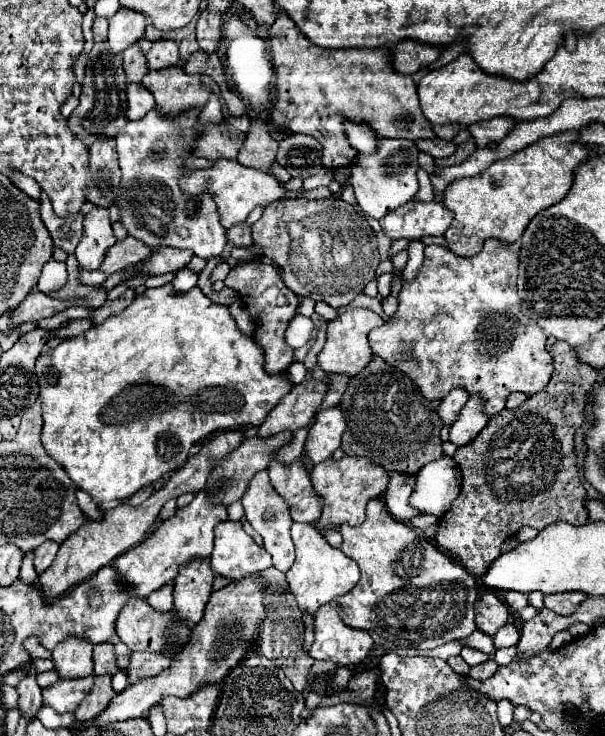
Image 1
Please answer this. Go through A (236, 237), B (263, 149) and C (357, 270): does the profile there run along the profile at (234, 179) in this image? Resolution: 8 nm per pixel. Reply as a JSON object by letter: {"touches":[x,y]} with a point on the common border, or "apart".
{"A":{"touches":[235,224]},"B":{"touches":[251,167]},"C":{"touches":[274,202]}}

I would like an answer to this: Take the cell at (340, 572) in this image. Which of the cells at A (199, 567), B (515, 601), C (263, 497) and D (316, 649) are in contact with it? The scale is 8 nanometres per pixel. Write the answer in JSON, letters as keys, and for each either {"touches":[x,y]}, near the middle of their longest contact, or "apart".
{"A":"apart","B":"apart","C":{"touches":[293,545]},"D":{"touches":[324,604]}}

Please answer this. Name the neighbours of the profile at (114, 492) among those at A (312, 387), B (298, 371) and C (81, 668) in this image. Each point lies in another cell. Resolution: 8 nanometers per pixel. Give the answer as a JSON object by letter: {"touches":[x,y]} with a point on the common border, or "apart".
{"A":{"touches":[276,404]},"B":{"touches":[286,378]},"C":"apart"}

